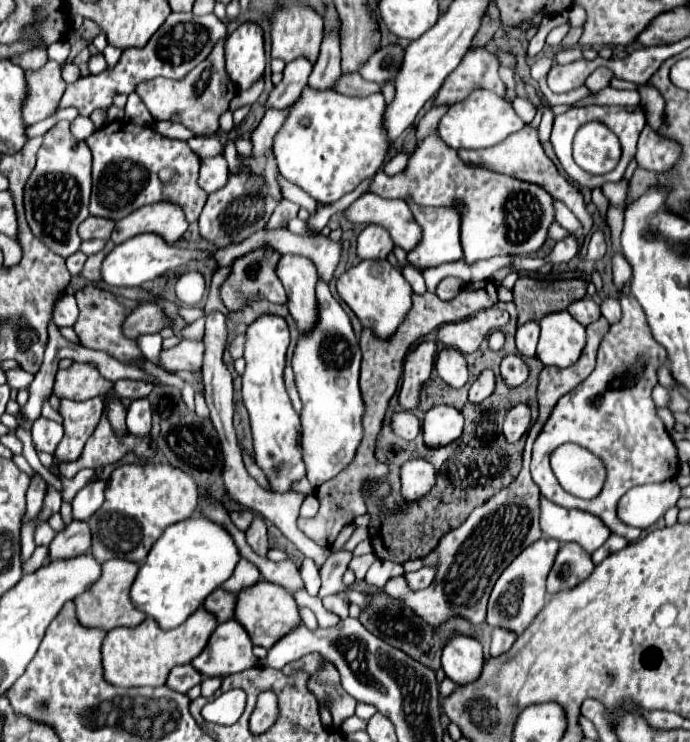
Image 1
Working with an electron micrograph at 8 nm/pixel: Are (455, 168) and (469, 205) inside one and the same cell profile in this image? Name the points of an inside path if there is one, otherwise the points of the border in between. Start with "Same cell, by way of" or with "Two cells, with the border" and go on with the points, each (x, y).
Same cell, by way of (471, 191)

